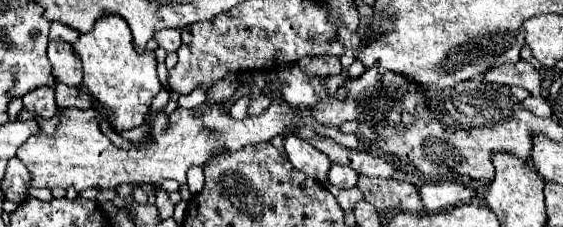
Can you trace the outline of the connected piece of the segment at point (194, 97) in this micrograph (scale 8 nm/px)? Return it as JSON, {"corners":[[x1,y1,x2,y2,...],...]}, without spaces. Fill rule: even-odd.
{"corners":[[196,87,192,93,180,95,178,107,184,107,184,109,196,109,196,107,200,107,200,105,206,101,206,95,208,95,208,89]]}

